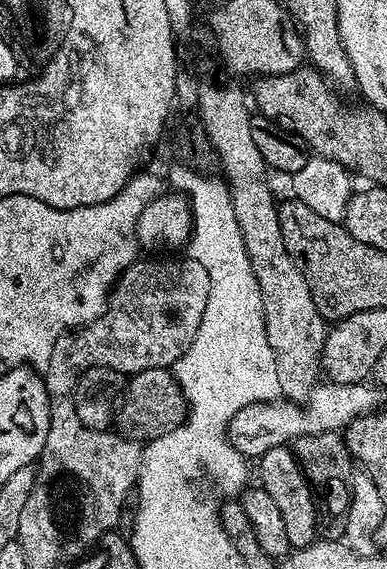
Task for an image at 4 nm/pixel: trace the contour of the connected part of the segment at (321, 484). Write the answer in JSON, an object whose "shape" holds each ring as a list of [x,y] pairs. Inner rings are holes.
{"shape":[[[328,431],[303,435],[294,442],[294,453],[300,470],[312,487],[318,507],[318,534],[323,541],[335,542],[344,538],[347,512],[352,499],[354,459],[344,442],[343,433]]]}

